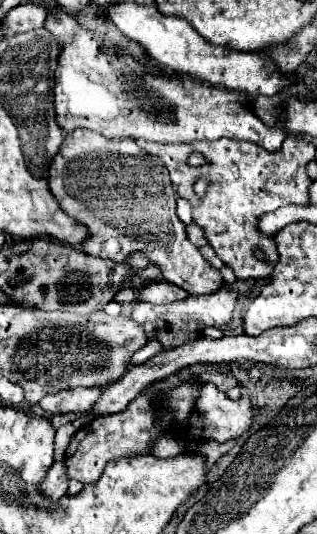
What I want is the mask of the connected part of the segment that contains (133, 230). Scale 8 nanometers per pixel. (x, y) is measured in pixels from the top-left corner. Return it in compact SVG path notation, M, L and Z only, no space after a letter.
M74 129L72 133L66 133L58 155L52 159L48 183L64 213L86 225L90 231L90 235L78 245L80 251L102 259L112 259L116 263L126 259L132 251L144 251L150 263L162 269L166 281L182 287L190 295L212 293L224 285L218 269L214 269L200 255L198 247L188 241L186 225L176 215L176 191L170 183L164 163L142 151L134 139L106 139L86 129Z

